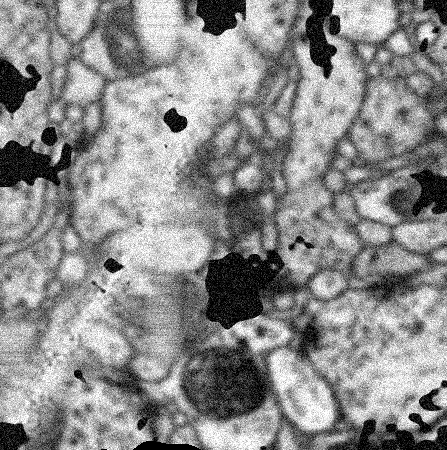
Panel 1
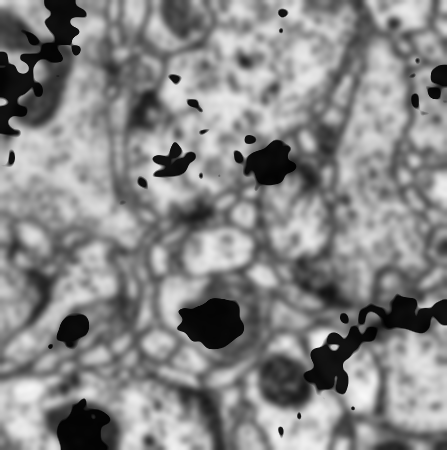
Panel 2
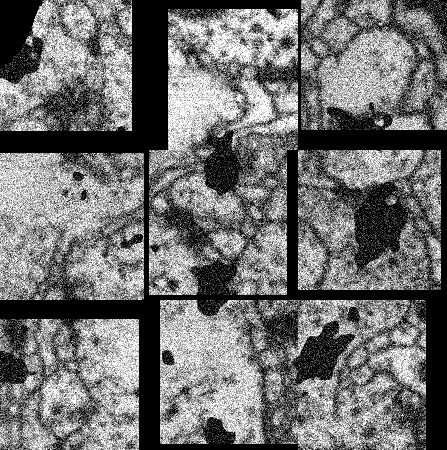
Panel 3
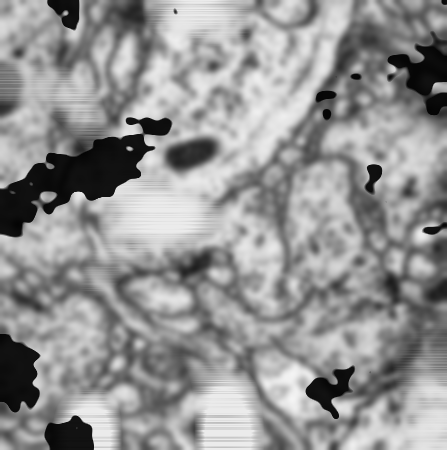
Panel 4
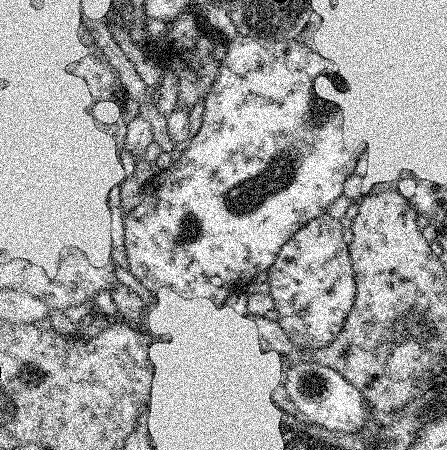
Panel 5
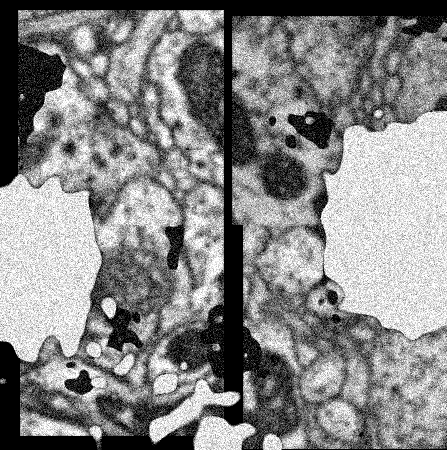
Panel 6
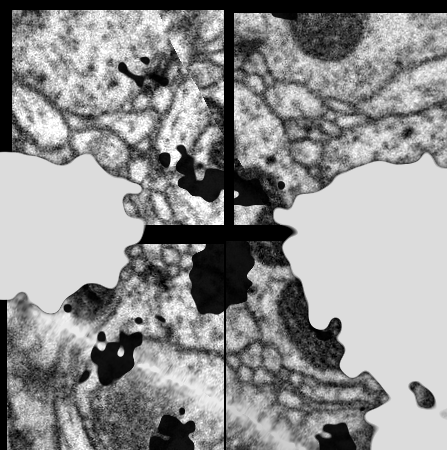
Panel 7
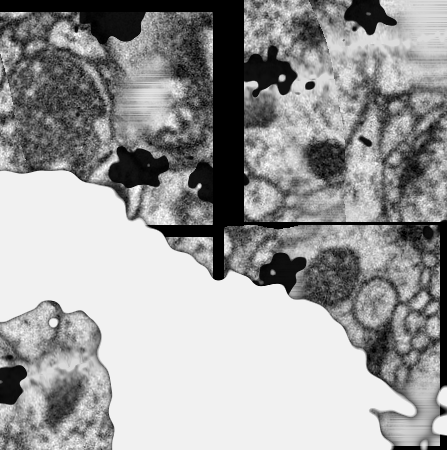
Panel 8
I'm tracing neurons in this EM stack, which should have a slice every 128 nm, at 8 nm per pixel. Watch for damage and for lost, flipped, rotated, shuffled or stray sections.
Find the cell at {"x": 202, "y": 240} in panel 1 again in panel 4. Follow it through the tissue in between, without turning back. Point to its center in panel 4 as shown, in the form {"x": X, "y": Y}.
{"x": 151, "y": 293}

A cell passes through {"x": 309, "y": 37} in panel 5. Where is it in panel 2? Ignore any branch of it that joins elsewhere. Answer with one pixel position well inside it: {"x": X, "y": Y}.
{"x": 398, "y": 4}

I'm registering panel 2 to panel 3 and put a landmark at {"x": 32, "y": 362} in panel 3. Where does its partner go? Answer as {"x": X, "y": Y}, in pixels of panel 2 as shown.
{"x": 130, "y": 44}

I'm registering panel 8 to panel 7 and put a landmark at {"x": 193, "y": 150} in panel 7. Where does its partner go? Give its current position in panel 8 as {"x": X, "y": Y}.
{"x": 349, "y": 115}

